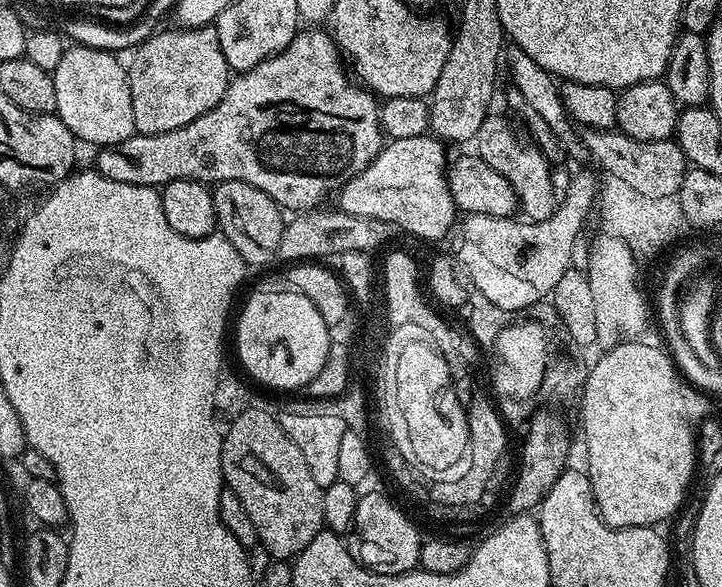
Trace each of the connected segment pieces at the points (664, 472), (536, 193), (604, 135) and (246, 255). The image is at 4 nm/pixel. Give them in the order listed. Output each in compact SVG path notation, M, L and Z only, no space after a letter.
M623 342L614 346L601 361L593 368L587 369L587 380L583 391L583 411L584 431L582 437L586 442L589 451L588 480L592 484L592 493L596 499L596 507L600 510L602 517L611 528L647 528L649 526L660 526L663 520L668 520L680 508L680 503L684 500L684 495L688 492L688 483L692 480L692 471L698 468L698 444L693 438L692 430L694 424L687 420L685 403L685 385L678 375L677 368L671 356L663 347L655 348L652 344L636 344L640 342Z
M489 114L476 135L474 152L475 155L481 156L487 164L494 166L494 170L498 170L498 174L502 174L502 178L506 178L506 182L510 182L516 195L519 211L527 219L531 221L545 220L554 214L558 203L552 181L554 168L548 163L534 139L524 136L523 138L518 133L512 132L511 126L502 117Z
M587 126L579 131L579 136L591 159L597 162L611 179L625 181L643 197L661 198L679 193L682 178L690 167L680 145L672 138L635 140L619 130L594 129Z
M224 180L215 185L212 197L219 235L225 236L230 246L238 250L245 265L268 264L277 259L278 242L282 242L286 223L286 216L280 205L275 204L265 192L258 190L258 186L237 180Z

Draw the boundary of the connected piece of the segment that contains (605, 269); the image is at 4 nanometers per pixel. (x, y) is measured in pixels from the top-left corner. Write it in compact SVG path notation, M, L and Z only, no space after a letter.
M600 236L590 250L586 275L596 307L600 338L604 344L612 343L619 335L623 338L639 337L636 335L648 324L650 300L644 297L640 289L640 268L636 263L638 257L631 243L624 238L620 240L614 236Z

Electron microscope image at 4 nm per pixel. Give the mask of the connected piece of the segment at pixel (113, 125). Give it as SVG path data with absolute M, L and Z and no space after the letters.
M65 47L62 62L53 70L55 115L71 130L77 141L95 146L111 146L137 135L134 106L130 98L128 69L103 48Z

